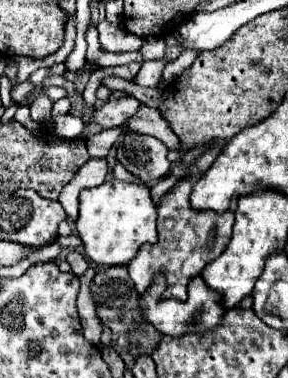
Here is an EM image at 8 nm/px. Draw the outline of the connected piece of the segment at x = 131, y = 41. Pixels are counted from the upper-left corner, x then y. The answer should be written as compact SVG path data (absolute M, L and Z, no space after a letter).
M99 21L97 31L99 31L99 43L103 51L115 51L115 53L137 51L143 45L141 37L135 37L133 33L109 21Z

